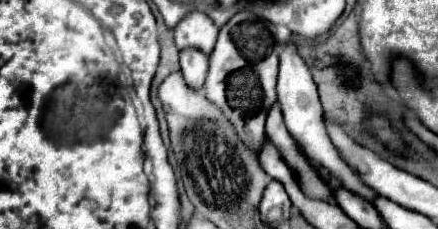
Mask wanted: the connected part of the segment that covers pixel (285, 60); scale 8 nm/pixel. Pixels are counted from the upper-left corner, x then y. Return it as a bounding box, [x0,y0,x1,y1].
[278,45,378,201]

